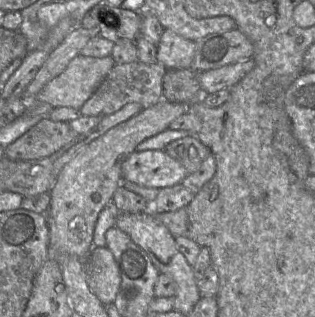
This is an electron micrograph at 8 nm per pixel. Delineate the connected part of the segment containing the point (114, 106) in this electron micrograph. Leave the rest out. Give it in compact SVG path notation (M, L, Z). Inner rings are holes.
M139 60L115 64L79 112L83 116L102 118L117 112L128 103L138 103L143 108L153 106L163 99L163 77L166 71L167 69L159 63L145 64Z

